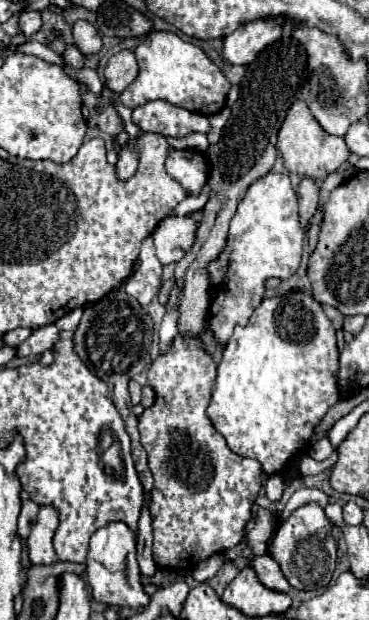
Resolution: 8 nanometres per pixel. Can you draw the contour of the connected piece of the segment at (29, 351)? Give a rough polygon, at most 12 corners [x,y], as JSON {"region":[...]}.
{"region":[[56,324],[40,326],[18,346],[18,356],[40,356],[60,340]]}

